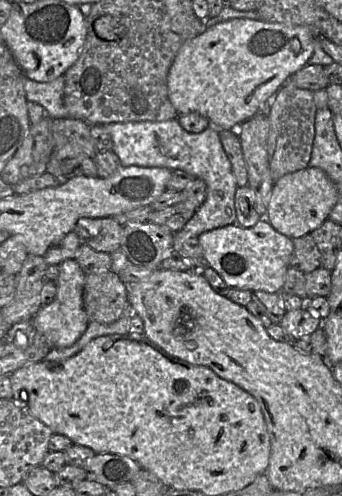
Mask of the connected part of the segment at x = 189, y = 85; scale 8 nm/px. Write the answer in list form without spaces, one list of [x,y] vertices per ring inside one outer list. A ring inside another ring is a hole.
[[[233,18],[217,23],[205,29],[201,34],[187,40],[178,50],[167,76],[168,97],[179,115],[198,113],[223,129],[234,130],[244,121],[250,119],[258,112],[267,109],[271,99],[289,78],[304,67],[314,52],[317,41],[317,31],[306,25],[285,25],[281,23],[264,22],[256,19]]]

